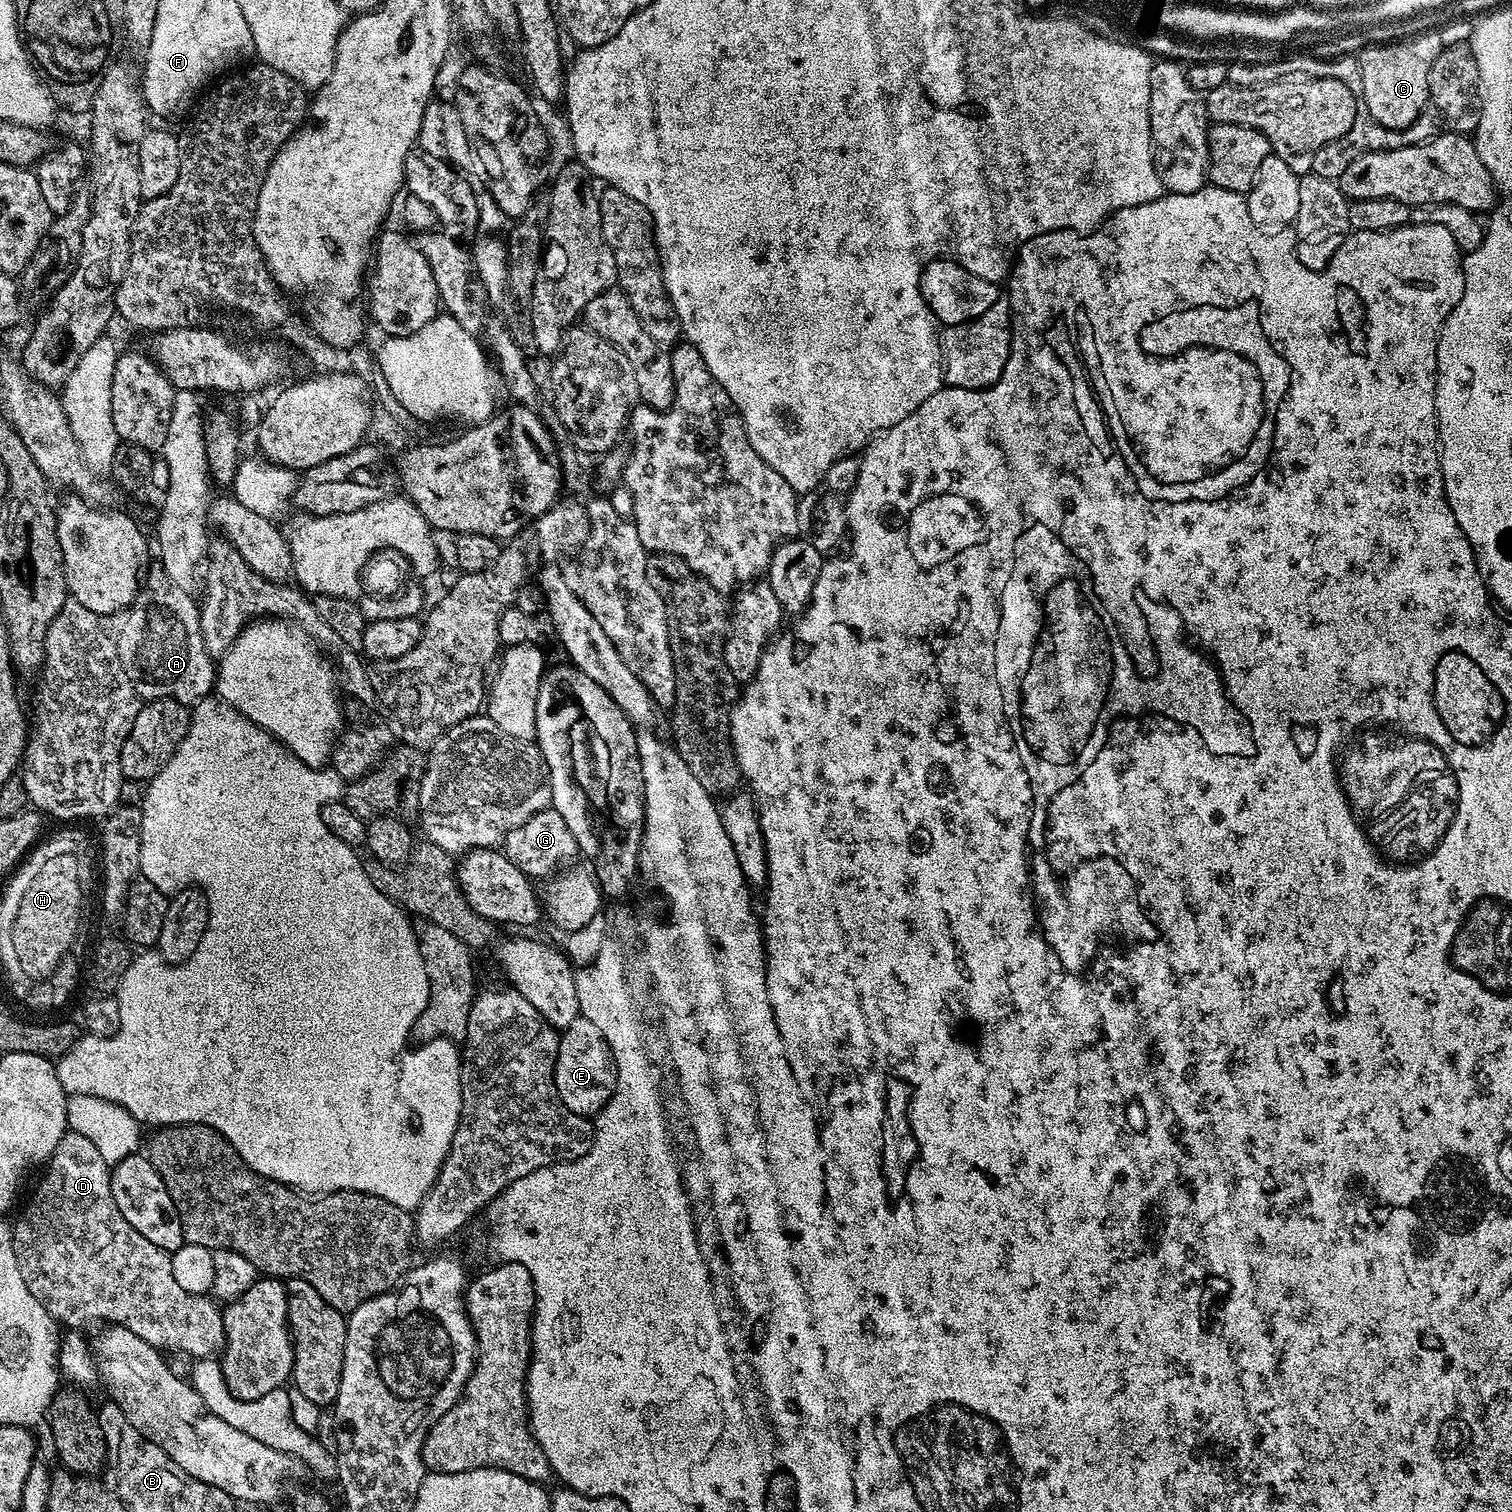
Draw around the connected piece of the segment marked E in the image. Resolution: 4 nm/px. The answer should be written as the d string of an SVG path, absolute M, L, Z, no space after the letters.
M576 1016L560 1035L555 1060L555 1090L559 1100L571 1113L592 1118L604 1108L615 1088L615 1064L601 1031L590 1019Z

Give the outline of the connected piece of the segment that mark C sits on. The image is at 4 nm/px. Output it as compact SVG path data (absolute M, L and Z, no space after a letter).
M1378 42L1373 48L1359 53L1358 59L1360 67L1358 92L1362 97L1362 108L1368 111L1373 119L1386 128L1404 129L1425 115L1432 95L1432 74L1426 74L1426 70L1432 70L1429 64L1422 64L1424 60L1416 58L1394 58L1394 52L1388 50L1388 42Z

